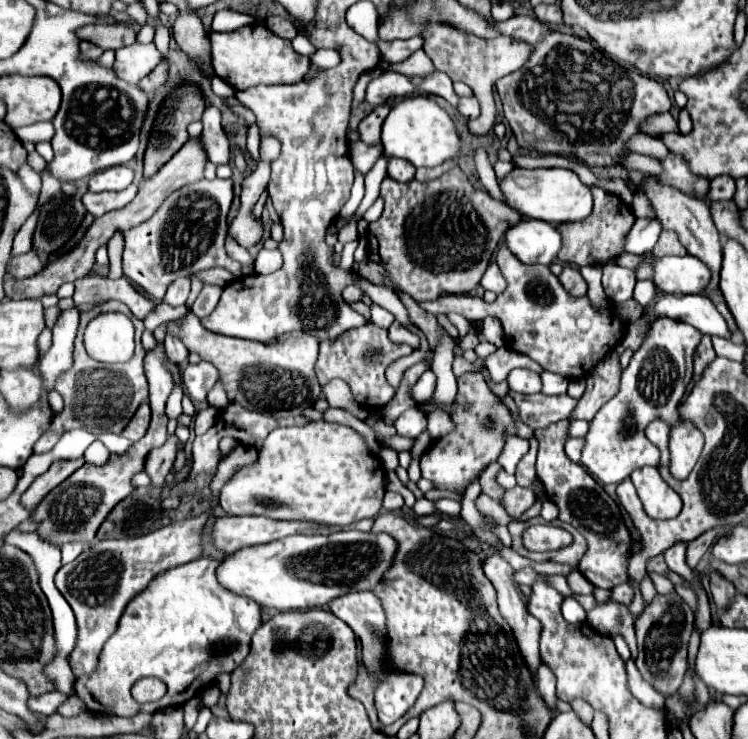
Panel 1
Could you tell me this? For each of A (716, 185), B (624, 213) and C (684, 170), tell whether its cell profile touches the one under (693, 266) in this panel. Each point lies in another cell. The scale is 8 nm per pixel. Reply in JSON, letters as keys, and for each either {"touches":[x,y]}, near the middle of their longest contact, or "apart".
{"A":"apart","B":"apart","C":"apart"}

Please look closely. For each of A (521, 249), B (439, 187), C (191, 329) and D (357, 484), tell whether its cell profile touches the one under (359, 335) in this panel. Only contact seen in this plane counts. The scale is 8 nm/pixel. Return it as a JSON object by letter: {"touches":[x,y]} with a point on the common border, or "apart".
{"A":"apart","B":"apart","C":{"touches":[315,365]},"D":"apart"}

